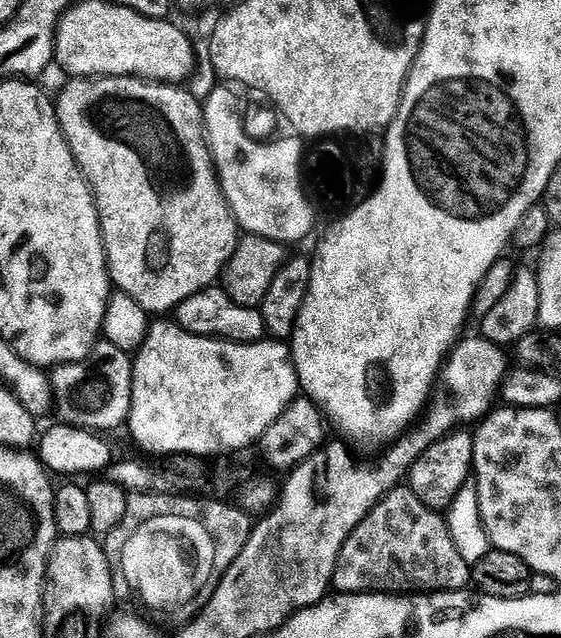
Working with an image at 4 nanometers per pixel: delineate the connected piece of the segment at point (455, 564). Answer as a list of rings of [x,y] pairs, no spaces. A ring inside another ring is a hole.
[[[395,488],[375,504],[372,512],[346,538],[344,548],[334,569],[333,589],[339,594],[413,594],[415,592],[441,592],[464,590],[471,585],[471,563],[456,552],[450,523],[439,511],[429,510],[409,488]]]

